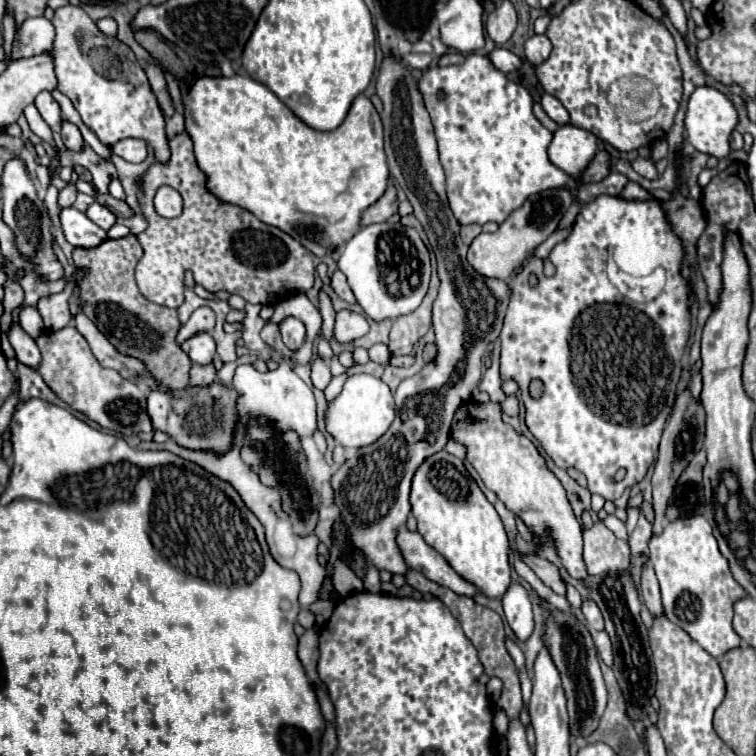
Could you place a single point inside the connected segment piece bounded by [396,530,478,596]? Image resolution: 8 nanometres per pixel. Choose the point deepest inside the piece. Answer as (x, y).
(417, 554)

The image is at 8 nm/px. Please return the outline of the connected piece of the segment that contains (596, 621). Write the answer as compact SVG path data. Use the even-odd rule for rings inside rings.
M586 600L582 604L582 614L586 618L586 622L594 628L594 630L604 630L604 620L602 620L602 614L598 610L598 606L592 602L592 600Z

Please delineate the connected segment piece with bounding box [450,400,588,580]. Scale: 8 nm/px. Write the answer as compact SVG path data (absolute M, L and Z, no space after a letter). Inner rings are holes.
M474 400L464 402L454 414L450 436L458 444L466 446L466 460L476 468L486 488L496 492L496 496L534 532L540 534L544 528L550 528L564 568L574 578L588 580L582 562L582 524L568 502L566 490L554 472L550 472L538 448L502 420L500 404Z

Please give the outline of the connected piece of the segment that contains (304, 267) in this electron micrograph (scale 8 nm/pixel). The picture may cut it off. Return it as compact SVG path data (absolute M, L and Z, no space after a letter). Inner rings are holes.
M188 132L176 134L170 140L172 158L168 164L152 164L140 180L138 204L148 228L138 234L144 256L136 266L136 284L140 294L169 308L184 302L184 273L192 270L196 284L216 294L226 290L242 296L250 304L276 304L290 294L306 292L314 286L312 254L286 232L260 222L252 212L222 202L206 186L206 174L194 158L194 144ZM160 186L172 186L184 200L184 210L178 218L162 218L154 210L154 194Z

